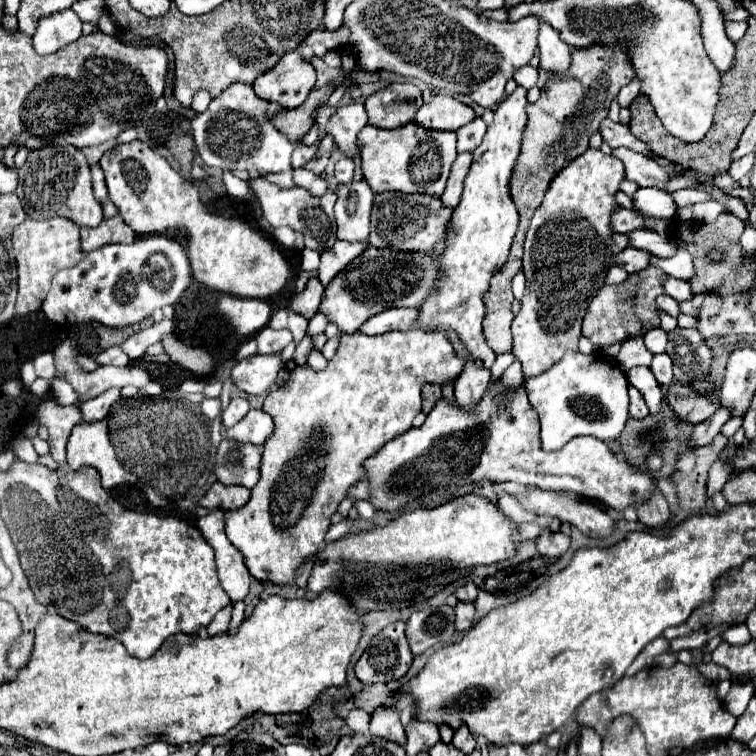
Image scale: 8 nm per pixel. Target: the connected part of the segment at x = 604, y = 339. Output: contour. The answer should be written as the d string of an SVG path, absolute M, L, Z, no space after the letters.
M647 266L637 274L629 274L623 282L605 286L593 298L587 316L583 320L583 336L591 340L591 344L599 350L617 342L625 342L637 336L645 336L647 330L659 328L659 308L655 298L663 294L663 282L667 274L661 268Z

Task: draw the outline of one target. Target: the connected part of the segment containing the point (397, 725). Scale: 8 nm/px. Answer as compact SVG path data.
M377 708L371 716L371 734L389 742L405 744L405 730L399 720L399 712L393 708Z

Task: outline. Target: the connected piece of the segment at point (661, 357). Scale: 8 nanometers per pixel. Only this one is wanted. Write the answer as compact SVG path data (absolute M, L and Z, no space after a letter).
M655 354L651 362L651 370L659 382L659 386L671 386L673 382L673 364L667 354Z

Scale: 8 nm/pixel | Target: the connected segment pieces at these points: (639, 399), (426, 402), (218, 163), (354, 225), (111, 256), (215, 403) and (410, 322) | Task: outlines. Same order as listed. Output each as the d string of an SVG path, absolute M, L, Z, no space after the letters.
M629 388L629 398L631 398L631 408L629 408L629 416L631 418L645 418L647 414L649 414L649 410L647 410L647 406L645 406L645 400L643 400L643 396L641 396L641 392L637 390L637 388Z
M425 384L423 386L423 414L429 414L439 398L441 398L439 386L437 384Z
M233 82L211 100L203 114L197 114L193 120L181 118L179 126L183 132L193 134L197 152L207 166L231 172L255 168L269 182L281 188L295 188L291 178L291 152L295 146L269 122L267 104L269 102L257 98L251 84Z
M365 180L339 184L335 188L337 192L337 204L335 204L335 216L337 216L337 238L347 242L369 242L369 214L373 208L373 190Z
M143 236L133 244L109 244L85 254L83 262L61 270L51 282L43 312L59 324L99 322L111 328L131 326L153 310L175 304L191 284L191 266L179 242L165 236Z
M205 398L201 402L201 410L207 418L215 418L221 414L221 400L219 398Z
M395 308L369 318L369 322L361 326L361 332L369 336L377 336L391 330L409 330L417 324L417 318L419 318L417 308Z

